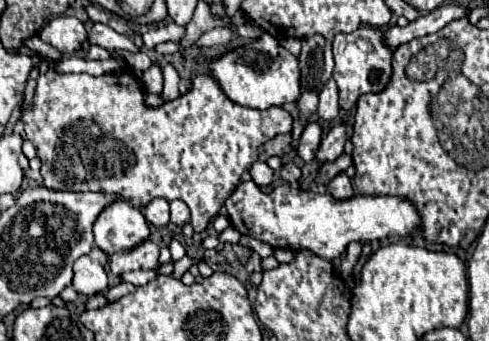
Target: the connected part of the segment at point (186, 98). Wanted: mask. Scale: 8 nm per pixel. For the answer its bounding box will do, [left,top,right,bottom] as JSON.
[21,66,293,232]

